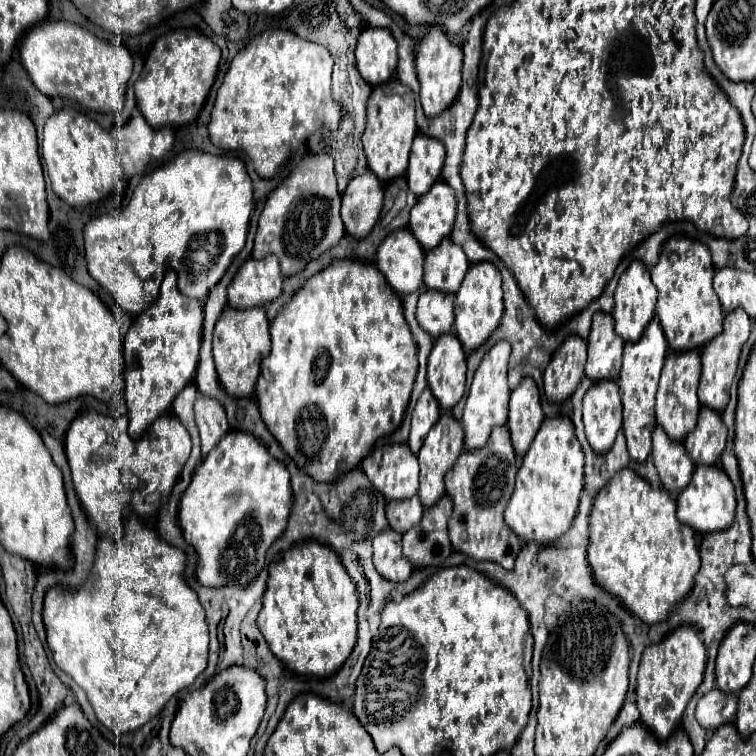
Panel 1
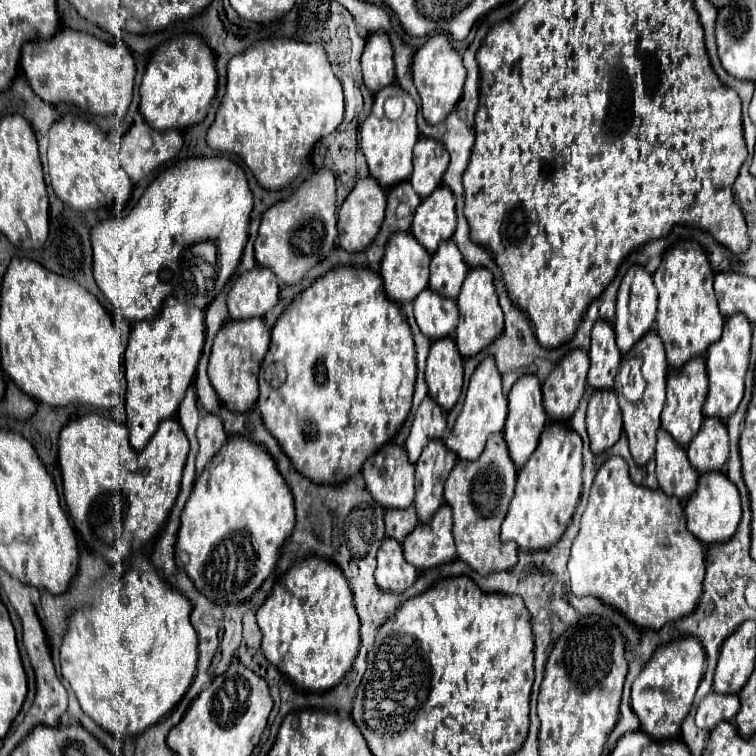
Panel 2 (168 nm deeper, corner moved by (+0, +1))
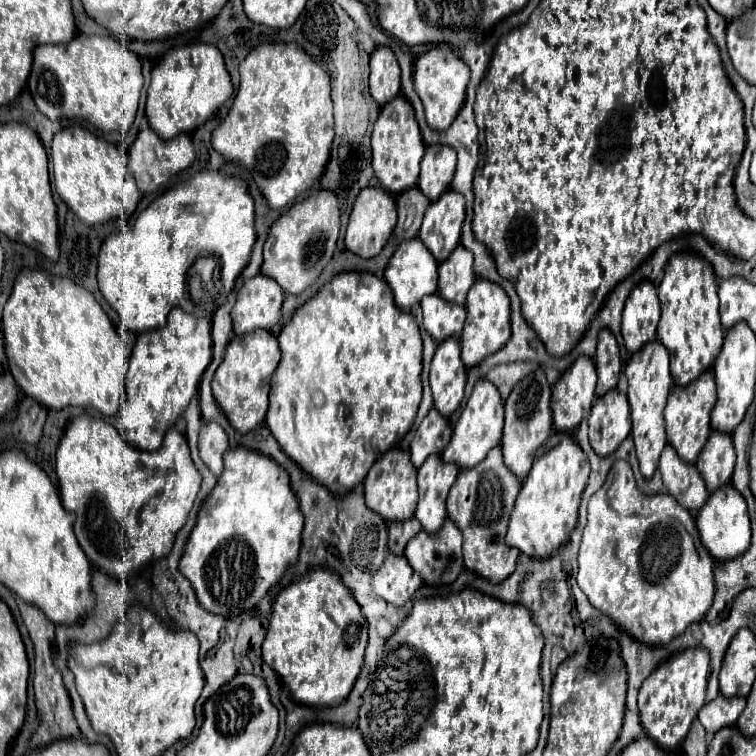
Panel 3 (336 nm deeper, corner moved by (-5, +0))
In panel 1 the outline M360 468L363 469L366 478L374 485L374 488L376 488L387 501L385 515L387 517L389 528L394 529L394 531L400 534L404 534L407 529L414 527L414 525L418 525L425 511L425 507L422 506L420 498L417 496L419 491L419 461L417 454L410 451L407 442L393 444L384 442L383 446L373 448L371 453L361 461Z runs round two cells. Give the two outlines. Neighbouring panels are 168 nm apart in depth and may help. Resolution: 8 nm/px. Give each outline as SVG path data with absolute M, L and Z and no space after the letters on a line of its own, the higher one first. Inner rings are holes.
M383 443L361 461L366 478L384 499L403 501L419 491L419 461L406 443Z
M418 496L403 501L389 501L386 504L385 515L389 528L404 534L407 529L418 525L422 519L425 507Z

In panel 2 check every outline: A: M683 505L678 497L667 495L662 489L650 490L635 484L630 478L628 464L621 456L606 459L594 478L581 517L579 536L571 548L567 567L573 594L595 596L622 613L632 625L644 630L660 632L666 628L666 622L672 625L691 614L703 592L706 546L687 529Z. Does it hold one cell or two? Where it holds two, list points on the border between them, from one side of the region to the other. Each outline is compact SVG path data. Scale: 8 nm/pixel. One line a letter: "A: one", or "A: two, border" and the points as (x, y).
A: one

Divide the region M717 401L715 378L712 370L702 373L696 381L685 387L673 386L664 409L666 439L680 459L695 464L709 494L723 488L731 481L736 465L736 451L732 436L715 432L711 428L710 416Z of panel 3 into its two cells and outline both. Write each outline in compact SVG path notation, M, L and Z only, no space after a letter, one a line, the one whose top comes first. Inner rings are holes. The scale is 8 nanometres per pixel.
M712 370L702 373L696 381L685 387L673 386L664 409L666 439L680 459L695 464L711 434L710 416L717 401L715 378Z
M711 430L695 463L709 494L723 488L723 485L728 485L735 465L736 451L732 436Z

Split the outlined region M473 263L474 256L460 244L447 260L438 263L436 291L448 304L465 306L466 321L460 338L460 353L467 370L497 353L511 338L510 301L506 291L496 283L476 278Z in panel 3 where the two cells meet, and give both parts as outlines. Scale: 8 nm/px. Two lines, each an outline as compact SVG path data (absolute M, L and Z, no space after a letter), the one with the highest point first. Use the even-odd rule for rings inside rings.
M461 244L447 260L438 263L436 292L448 304L466 305L467 294L476 281L473 263L474 256Z
M476 278L466 297L466 321L460 338L461 360L469 370L494 355L511 338L510 301L503 287L489 280Z

